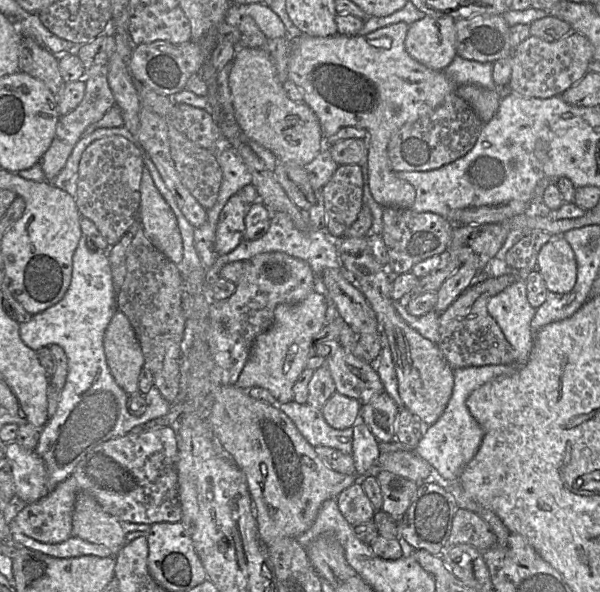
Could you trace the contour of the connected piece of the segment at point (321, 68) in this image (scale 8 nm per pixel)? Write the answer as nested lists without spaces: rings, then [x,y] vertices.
[[[398,22],[366,35],[337,33],[328,37],[317,37],[302,33],[297,37],[289,37],[288,78],[301,89],[303,101],[318,117],[323,140],[333,138],[336,132],[346,126],[367,131],[369,190],[374,200],[383,207],[411,208],[416,195],[414,187],[397,177],[392,169],[387,151],[391,136],[405,124],[432,113],[457,88],[443,71],[432,70],[407,53],[405,38],[408,27],[408,24]]]

